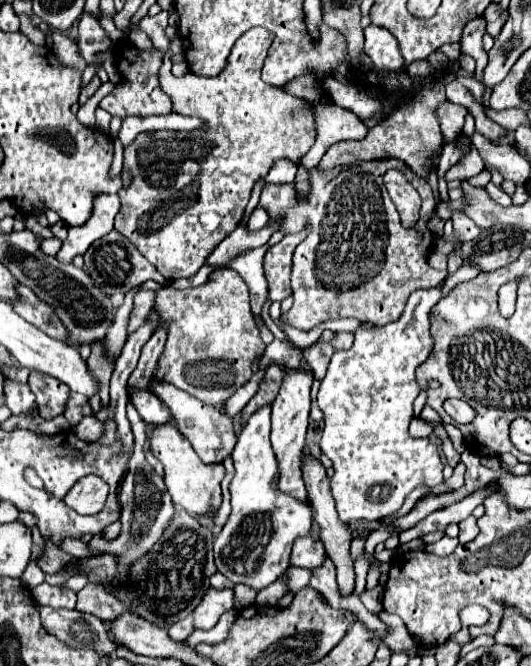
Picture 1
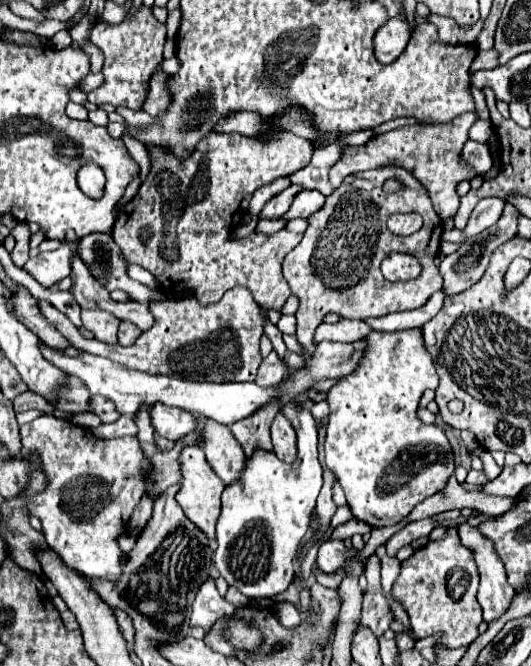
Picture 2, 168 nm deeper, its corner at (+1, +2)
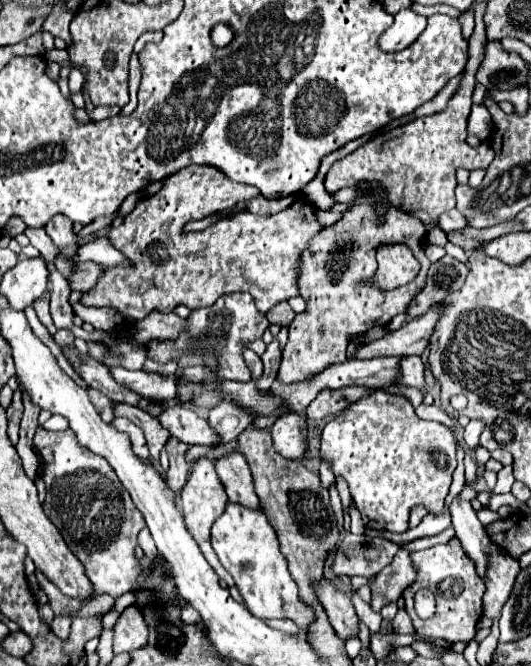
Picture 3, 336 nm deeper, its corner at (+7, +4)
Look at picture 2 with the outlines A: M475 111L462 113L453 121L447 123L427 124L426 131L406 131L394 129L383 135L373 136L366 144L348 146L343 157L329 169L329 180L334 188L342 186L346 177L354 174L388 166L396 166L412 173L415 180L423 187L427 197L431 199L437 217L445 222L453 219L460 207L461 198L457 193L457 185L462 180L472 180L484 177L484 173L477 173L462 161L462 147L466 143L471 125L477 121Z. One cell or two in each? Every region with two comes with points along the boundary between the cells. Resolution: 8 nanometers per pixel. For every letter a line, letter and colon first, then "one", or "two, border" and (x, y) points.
A: one

